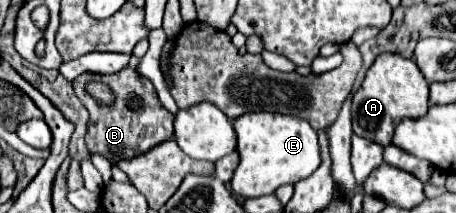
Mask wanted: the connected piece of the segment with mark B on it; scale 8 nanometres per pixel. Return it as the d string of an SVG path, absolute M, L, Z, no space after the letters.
M123 68L109 76L81 74L79 78L73 80L75 94L79 96L79 92L83 92L85 84L91 80L99 80L99 82L107 84L111 88L111 92L115 92L115 104L105 106L105 104L99 104L99 100L91 100L91 96L87 96L87 100L83 100L85 108L91 114L89 128L85 134L85 144L87 144L89 154L101 154L111 164L117 166L119 160L129 160L131 156L141 156L143 152L149 152L151 148L155 148L155 144L163 144L163 140L169 140L173 136L175 114L171 114L159 102L159 96L157 96L153 84L147 78L139 76L137 70Z

